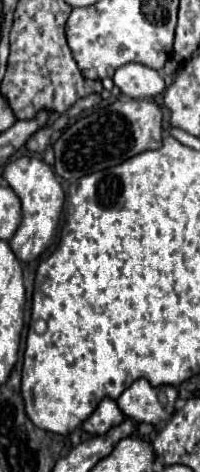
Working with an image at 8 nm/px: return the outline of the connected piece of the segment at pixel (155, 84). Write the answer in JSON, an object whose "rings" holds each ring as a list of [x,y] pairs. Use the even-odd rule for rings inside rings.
{"rings":[[[127,63],[119,67],[113,75],[113,83],[121,89],[123,95],[129,95],[135,99],[155,97],[165,89],[161,73],[139,63]]]}

